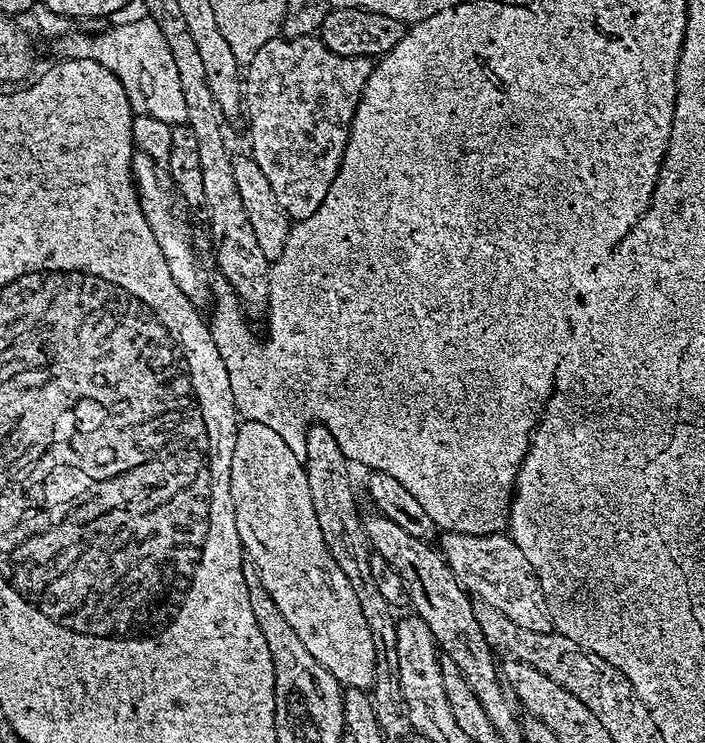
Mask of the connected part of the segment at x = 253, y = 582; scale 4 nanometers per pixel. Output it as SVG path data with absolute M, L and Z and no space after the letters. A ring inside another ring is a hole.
M245 563L242 568L242 574L246 578L246 590L250 594L250 610L254 610L254 619L258 621L258 630L262 630L262 638L266 638L266 646L270 650L270 662L274 662L274 698L276 699L276 708L284 710L282 696L284 692L290 692L294 684L300 684L300 676L312 676L312 672L318 672L318 690L326 690L326 696L342 695L342 685L335 680L334 674L326 670L325 666L319 664L314 655L302 646L301 639L291 629L290 623L278 610L274 598L267 592L266 586L260 581L260 576L252 563Z

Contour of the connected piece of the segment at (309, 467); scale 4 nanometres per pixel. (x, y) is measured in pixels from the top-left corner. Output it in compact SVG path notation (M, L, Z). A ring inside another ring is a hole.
M334 442L328 444L312 444L308 448L308 454L304 456L310 495L316 508L316 516L324 538L330 543L335 559L341 570L346 574L352 589L356 590L356 580L360 584L377 584L377 577L372 573L368 564L368 558L362 545L346 543L340 535L346 530L344 514L350 506L350 490L346 484L345 472L350 468L341 447Z

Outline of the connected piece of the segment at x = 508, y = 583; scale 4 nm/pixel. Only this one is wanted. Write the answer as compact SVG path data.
M441 531L438 536L440 544L440 556L446 565L449 560L452 562L446 566L450 576L457 580L458 586L466 592L472 588L468 596L474 592L480 592L481 605L493 608L498 614L505 616L509 621L515 621L516 616L516 596L520 599L520 604L524 608L532 608L538 601L538 581L531 568L527 567L520 559L519 553L508 554L512 546L511 537L507 531L495 532L479 536L478 534L458 534L457 532Z

